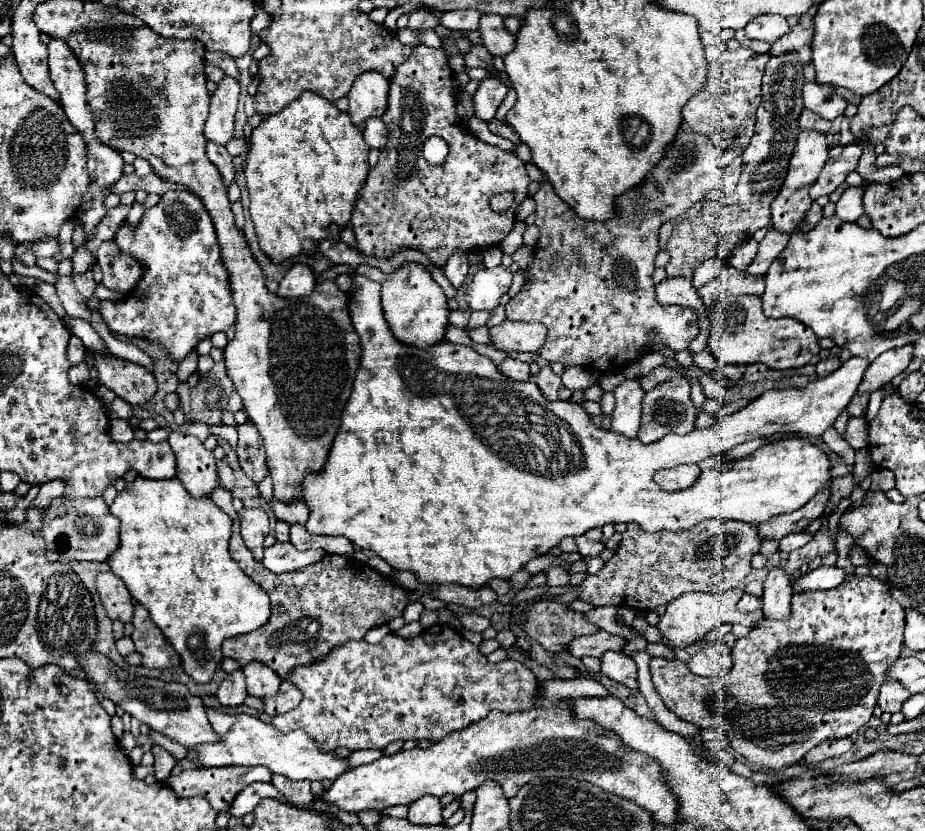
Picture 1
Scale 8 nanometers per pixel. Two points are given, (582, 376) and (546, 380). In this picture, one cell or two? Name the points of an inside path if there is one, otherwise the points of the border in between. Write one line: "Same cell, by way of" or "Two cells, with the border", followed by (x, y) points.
Two cells, with the border (561, 377), (563, 386), (565, 386), (565, 388), (574, 391), (584, 391)

